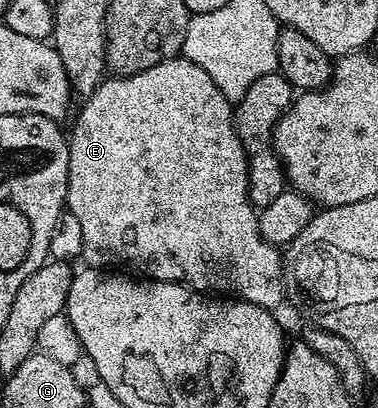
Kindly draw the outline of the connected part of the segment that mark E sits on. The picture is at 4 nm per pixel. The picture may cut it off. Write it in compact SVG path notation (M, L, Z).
M176 58L149 66L149 70L141 70L132 76L104 79L95 93L86 97L82 104L83 109L75 120L75 129L69 132L69 182L65 205L69 216L71 212L75 219L79 236L83 239L82 263L100 270L110 269L110 264L116 264L119 267L116 269L130 270L148 280L171 280L204 294L237 294L240 300L248 300L268 310L278 309L278 304L285 297L283 257L276 245L265 242L259 236L257 210L247 196L247 155L241 146L241 138L237 138L233 104L225 98L225 94L221 94L221 90L217 90L213 78L209 78L201 66Z

